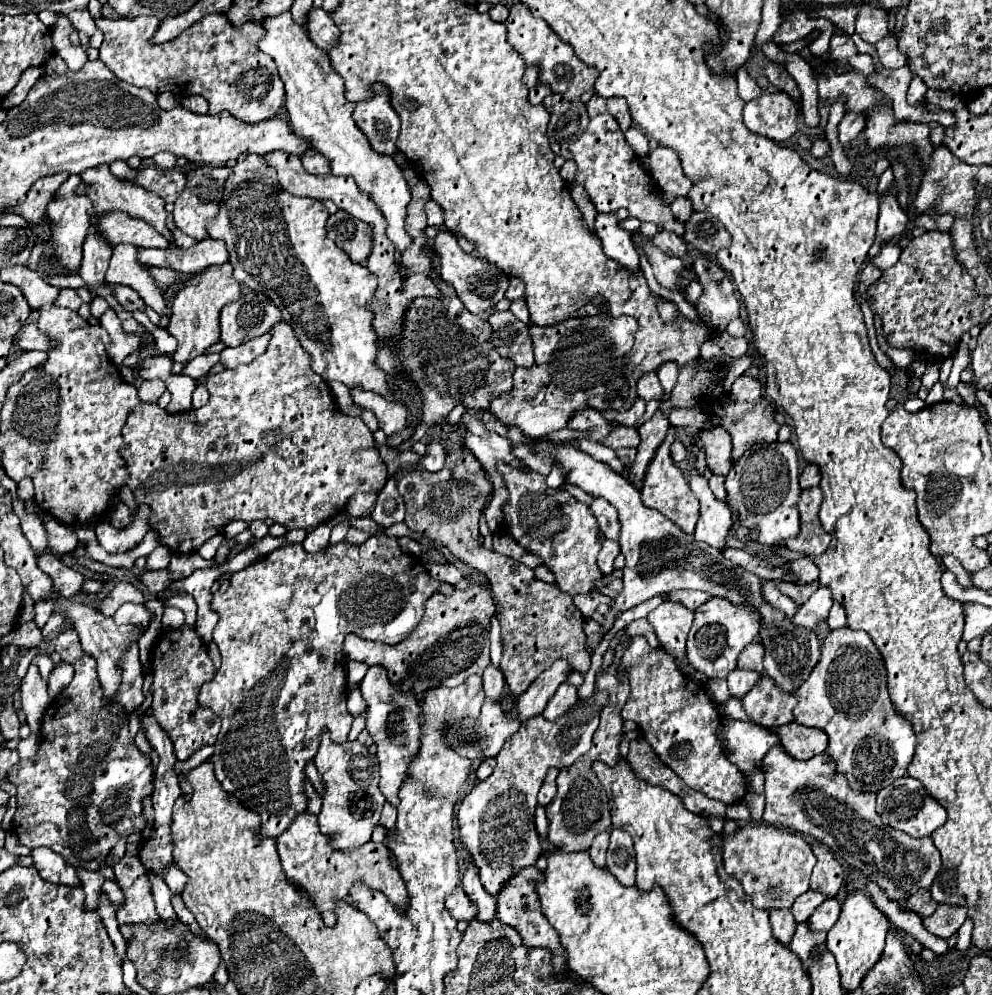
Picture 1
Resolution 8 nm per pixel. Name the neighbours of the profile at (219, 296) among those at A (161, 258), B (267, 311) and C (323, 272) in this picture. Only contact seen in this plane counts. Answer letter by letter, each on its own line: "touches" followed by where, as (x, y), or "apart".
A: touches (206, 268)
B: touches (221, 311)
C: touches (234, 276)

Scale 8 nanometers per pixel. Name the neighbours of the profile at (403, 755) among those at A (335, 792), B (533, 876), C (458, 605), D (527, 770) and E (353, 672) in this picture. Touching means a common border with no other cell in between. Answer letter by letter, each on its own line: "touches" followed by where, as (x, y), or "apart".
A: touches (378, 779)
B: apart
C: touches (390, 682)
D: apart
E: touches (365, 674)

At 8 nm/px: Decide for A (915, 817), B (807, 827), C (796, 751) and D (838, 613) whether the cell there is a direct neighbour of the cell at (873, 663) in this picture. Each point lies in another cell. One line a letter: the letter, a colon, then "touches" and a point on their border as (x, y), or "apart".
A: touches (890, 784)
B: touches (845, 777)
C: touches (815, 728)
D: touches (838, 627)

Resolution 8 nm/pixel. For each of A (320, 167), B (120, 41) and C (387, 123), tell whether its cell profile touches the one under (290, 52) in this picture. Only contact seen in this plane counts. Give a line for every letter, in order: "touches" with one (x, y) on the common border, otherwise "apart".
A: touches (323, 156)
B: touches (273, 59)
C: touches (366, 136)

